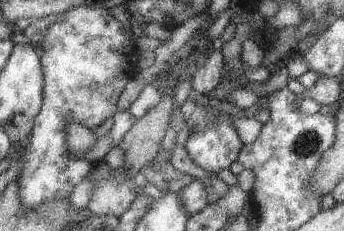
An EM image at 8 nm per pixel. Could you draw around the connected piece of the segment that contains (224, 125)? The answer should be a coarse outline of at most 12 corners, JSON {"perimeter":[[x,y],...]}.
{"perimeter":[[229,116],[190,133],[194,164],[217,174],[244,145]]}

